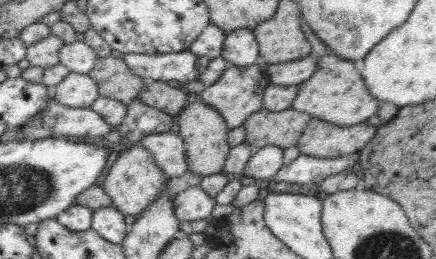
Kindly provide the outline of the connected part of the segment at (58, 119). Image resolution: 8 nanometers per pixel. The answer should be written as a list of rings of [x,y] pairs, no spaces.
[[[53,99],[43,115],[21,129],[26,137],[20,140],[37,141],[61,137],[100,140],[117,128],[92,107],[73,108]]]

